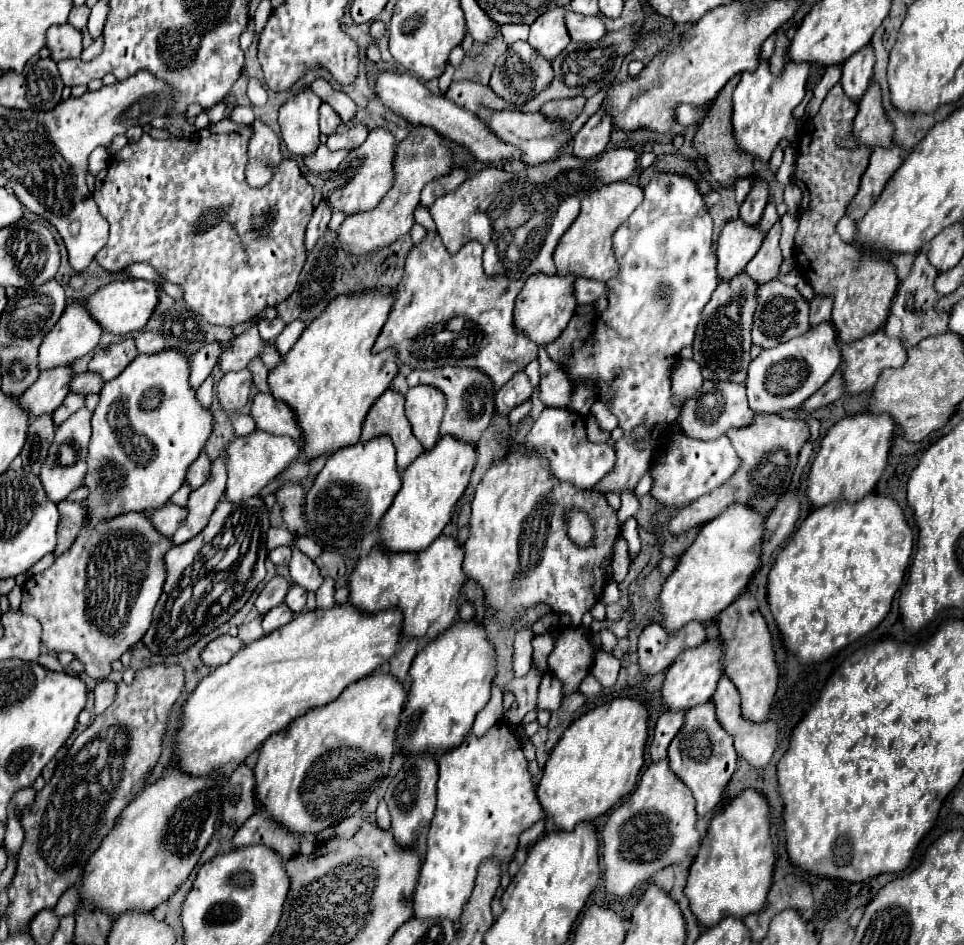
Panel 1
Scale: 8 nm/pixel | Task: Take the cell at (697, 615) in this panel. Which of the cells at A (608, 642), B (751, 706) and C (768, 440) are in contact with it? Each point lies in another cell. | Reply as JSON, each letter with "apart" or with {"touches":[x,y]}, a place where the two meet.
{"A":"apart","B":{"touches":[731,601]},"C":{"touches":[736,504]}}

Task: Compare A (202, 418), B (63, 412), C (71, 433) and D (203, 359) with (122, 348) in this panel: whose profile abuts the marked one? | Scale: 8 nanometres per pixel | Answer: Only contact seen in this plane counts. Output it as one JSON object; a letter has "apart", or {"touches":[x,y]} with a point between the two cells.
{"A":{"touches":[121,371]},"B":"apart","C":"apart","D":"apart"}

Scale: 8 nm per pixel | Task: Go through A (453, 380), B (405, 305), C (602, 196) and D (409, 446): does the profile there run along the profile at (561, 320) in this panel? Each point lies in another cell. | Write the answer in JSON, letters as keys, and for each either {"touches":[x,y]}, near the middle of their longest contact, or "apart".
{"A":"apart","B":{"touches":[513,318]},"C":{"touches":[567,274]},"D":"apart"}

